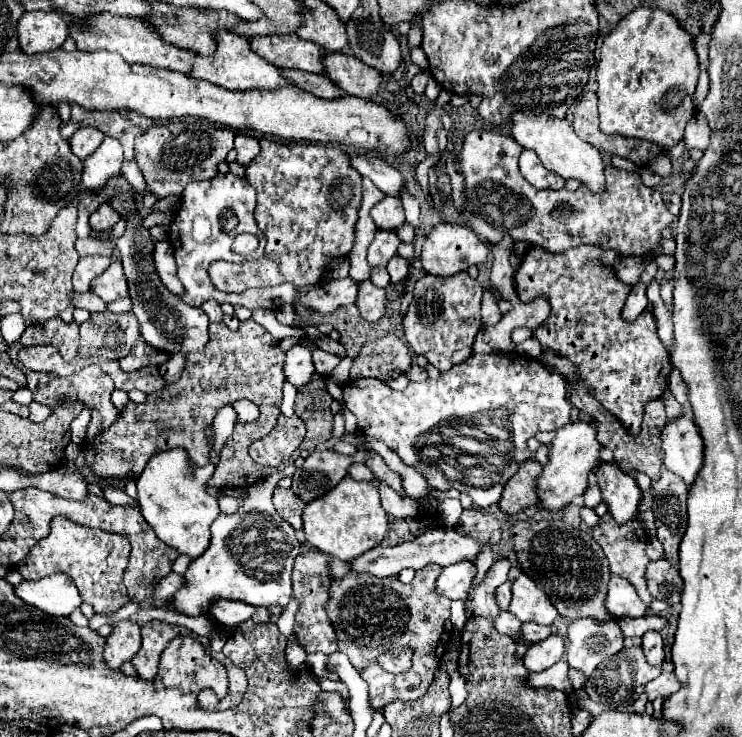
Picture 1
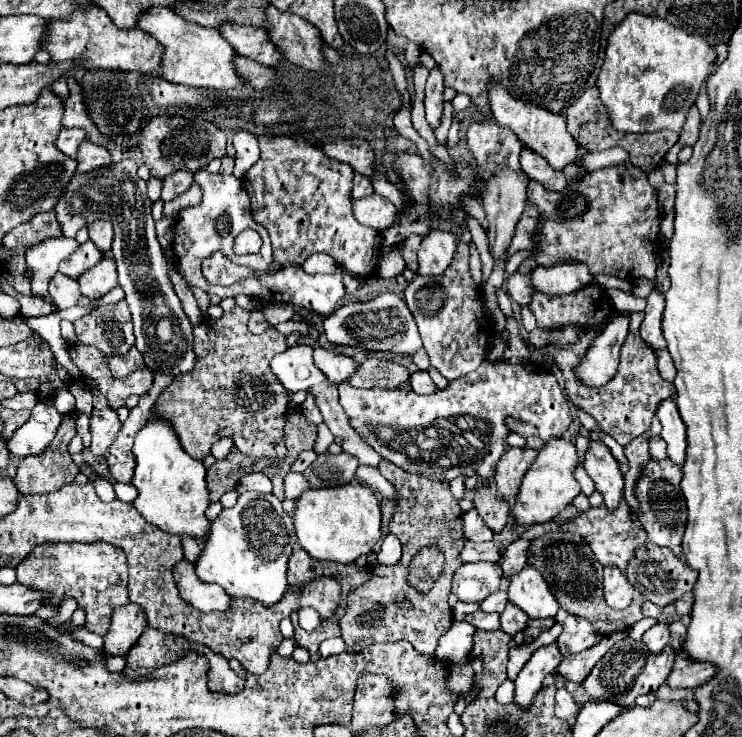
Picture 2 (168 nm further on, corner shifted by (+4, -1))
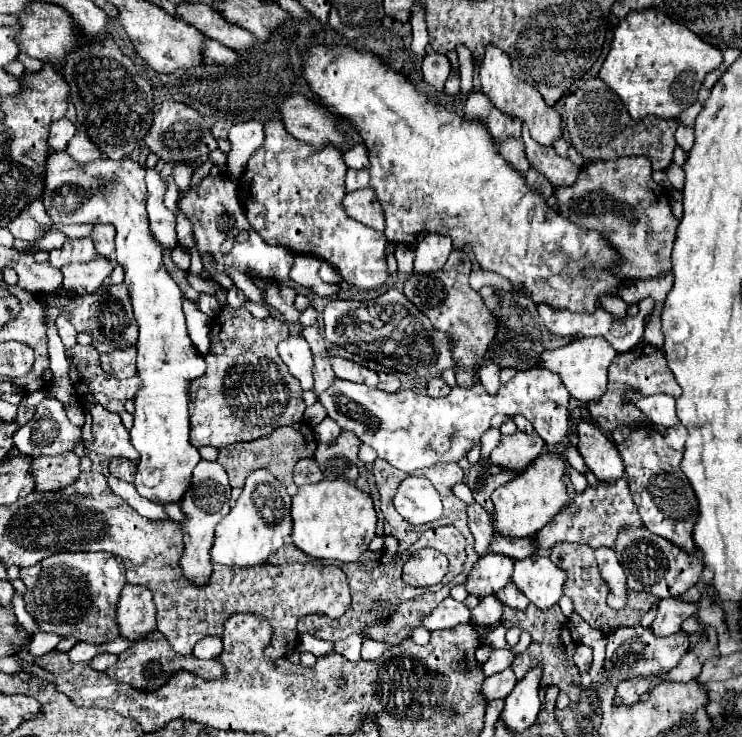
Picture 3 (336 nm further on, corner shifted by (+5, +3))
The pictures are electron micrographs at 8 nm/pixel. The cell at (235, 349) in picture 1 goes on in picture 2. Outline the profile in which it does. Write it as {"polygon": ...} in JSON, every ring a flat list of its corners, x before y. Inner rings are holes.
{"polygon":[[235,306,231,312,225,312,219,320,205,318,201,324,197,324,193,328,195,354,197,354,195,368,191,372,175,376,173,384,163,390,163,394,159,396,157,404,151,410,149,420,157,420,157,418,169,420,183,450,197,460,203,460,209,454,211,446,223,436,231,436,235,446,243,454,253,458,281,460,287,456,283,426,285,426,285,414,291,412,291,394,279,384,277,376,269,368,271,358,287,348,285,336,275,328,255,336,247,328,247,318,249,318,247,310]]}

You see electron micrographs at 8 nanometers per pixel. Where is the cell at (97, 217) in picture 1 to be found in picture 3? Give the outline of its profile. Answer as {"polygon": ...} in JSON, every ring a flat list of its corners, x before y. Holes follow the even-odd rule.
{"polygon":[[98,224,94,228,92,240,94,240,98,256,106,256,106,258,112,256,112,252,114,252,114,236,116,236,116,230,114,230,112,224]]}

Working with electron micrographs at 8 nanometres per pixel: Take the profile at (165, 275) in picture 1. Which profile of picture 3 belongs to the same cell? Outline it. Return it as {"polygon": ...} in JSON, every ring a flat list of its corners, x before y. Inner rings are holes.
{"polygon":[[184,298,184,314,186,314,186,326,190,340,198,348,200,354,206,354,210,350,210,322,208,316,202,314,194,302]]}

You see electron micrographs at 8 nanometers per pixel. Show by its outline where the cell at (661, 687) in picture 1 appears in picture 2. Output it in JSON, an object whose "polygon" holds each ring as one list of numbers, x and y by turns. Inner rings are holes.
{"polygon":[[693,664,693,666,685,666,685,668,673,668,669,678,667,678,667,686,669,688,697,688,699,682,705,682,707,678,711,678,715,674,715,666,711,664]]}

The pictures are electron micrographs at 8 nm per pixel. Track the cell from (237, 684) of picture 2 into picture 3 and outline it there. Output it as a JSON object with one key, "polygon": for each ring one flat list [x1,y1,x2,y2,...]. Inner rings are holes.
{"polygon":[[140,640,132,648,128,648,126,652,122,652,118,656,118,662,114,666,110,666,110,674,118,682,128,682,132,688,136,688,140,692,152,692,152,690,164,686,170,680,170,676,174,676,178,670,192,672,192,674,196,674,196,676,200,676,204,680,214,680,218,676,224,676,224,666,220,664,220,660,198,660,192,654,180,656,180,654,176,654,170,648,168,640,158,640,158,642]]}

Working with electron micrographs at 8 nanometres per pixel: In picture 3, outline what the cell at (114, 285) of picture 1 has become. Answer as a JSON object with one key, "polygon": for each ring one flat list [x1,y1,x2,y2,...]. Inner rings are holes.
{"polygon":[[96,256,90,262,72,262,60,268,64,288,72,294,94,294,100,284,112,274,112,264,108,258]]}

